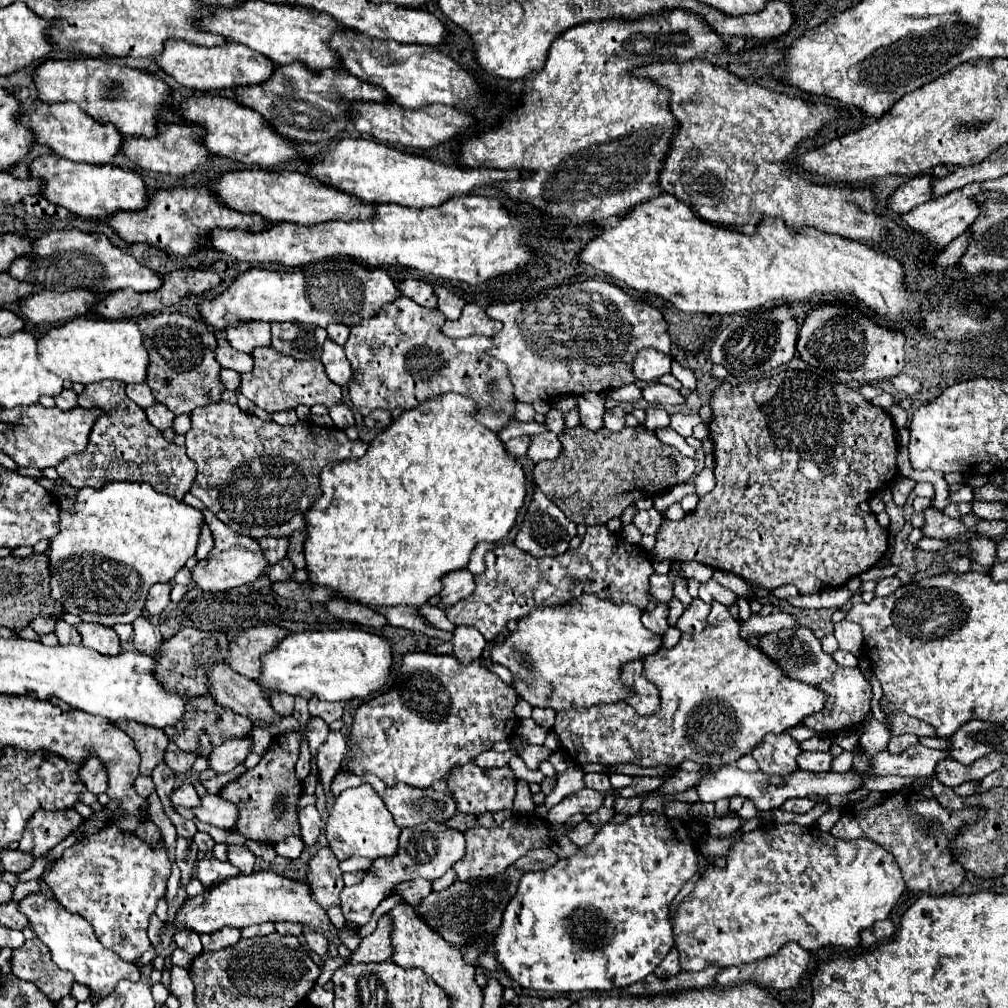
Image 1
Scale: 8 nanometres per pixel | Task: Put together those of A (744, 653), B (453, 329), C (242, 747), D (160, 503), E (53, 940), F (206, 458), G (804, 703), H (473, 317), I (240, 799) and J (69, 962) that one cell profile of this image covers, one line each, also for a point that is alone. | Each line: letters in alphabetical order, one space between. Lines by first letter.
A G
B H
C
D
E J
F
I

